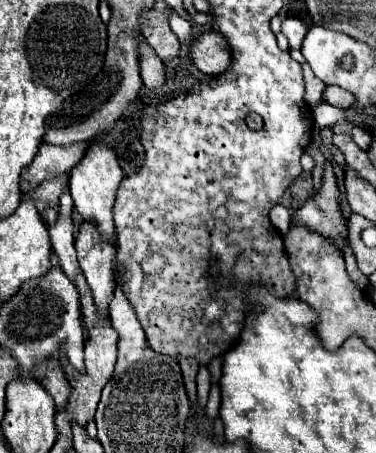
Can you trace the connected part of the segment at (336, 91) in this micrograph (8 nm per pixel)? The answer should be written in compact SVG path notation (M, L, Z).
M326 87L324 89L324 101L334 105L334 107L346 109L346 107L350 107L354 103L354 97L348 91L340 89L340 87Z

